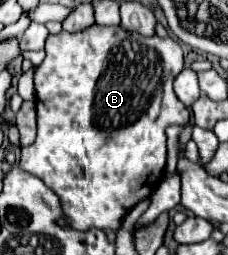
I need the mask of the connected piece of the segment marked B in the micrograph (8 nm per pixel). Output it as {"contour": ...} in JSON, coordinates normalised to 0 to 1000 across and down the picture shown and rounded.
{"contour":[[[399,98],[364,122],[338,129],[303,129],[303,122],[268,122],[241,137],[206,145],[197,169],[197,200],[206,224],[189,231],[189,247],[162,263],[154,278],[154,357],[162,357],[162,545],[145,569],[101,576],[92,584],[92,631],[83,655],[154,694],[171,694],[180,710],[197,710],[197,725],[215,725],[259,773],[268,773],[268,804],[276,804],[276,835],[285,835],[285,875],[320,882],[329,898],[390,898],[390,890],[434,890],[434,898],[496,898],[513,906],[539,875],[539,851],[557,843],[566,820],[583,820],[610,788],[654,780],[671,765],[671,749],[689,741],[689,725],[715,702],[724,678],[724,631],[732,631],[732,529],[724,506],[741,490],[811,490],[811,475],[829,475],[829,435],[811,412],[794,412],[759,365],[759,310],[794,286],[803,271],[803,200],[785,184],[785,169],[768,153],[706,153],[689,137],[636,145],[618,129],[575,129],[557,114],[539,114],[531,98],[496,98],[496,106],[443,106],[443,98]]]}

